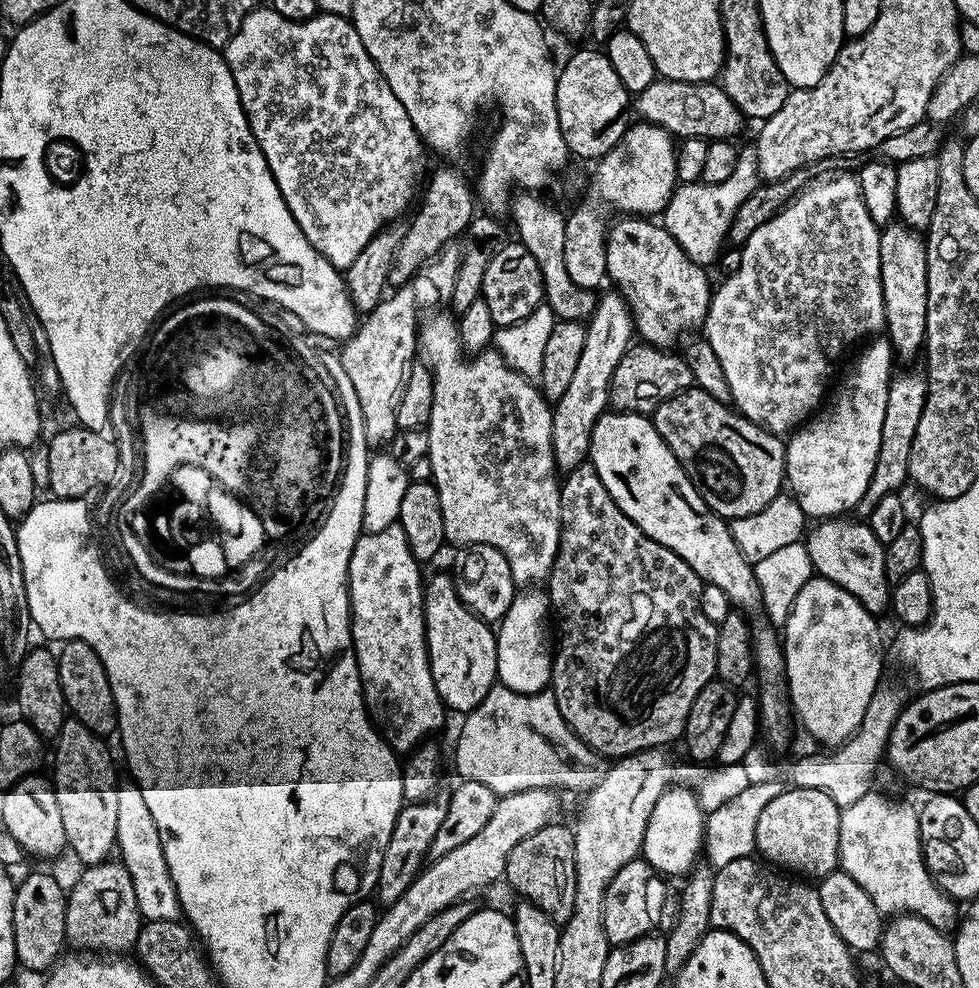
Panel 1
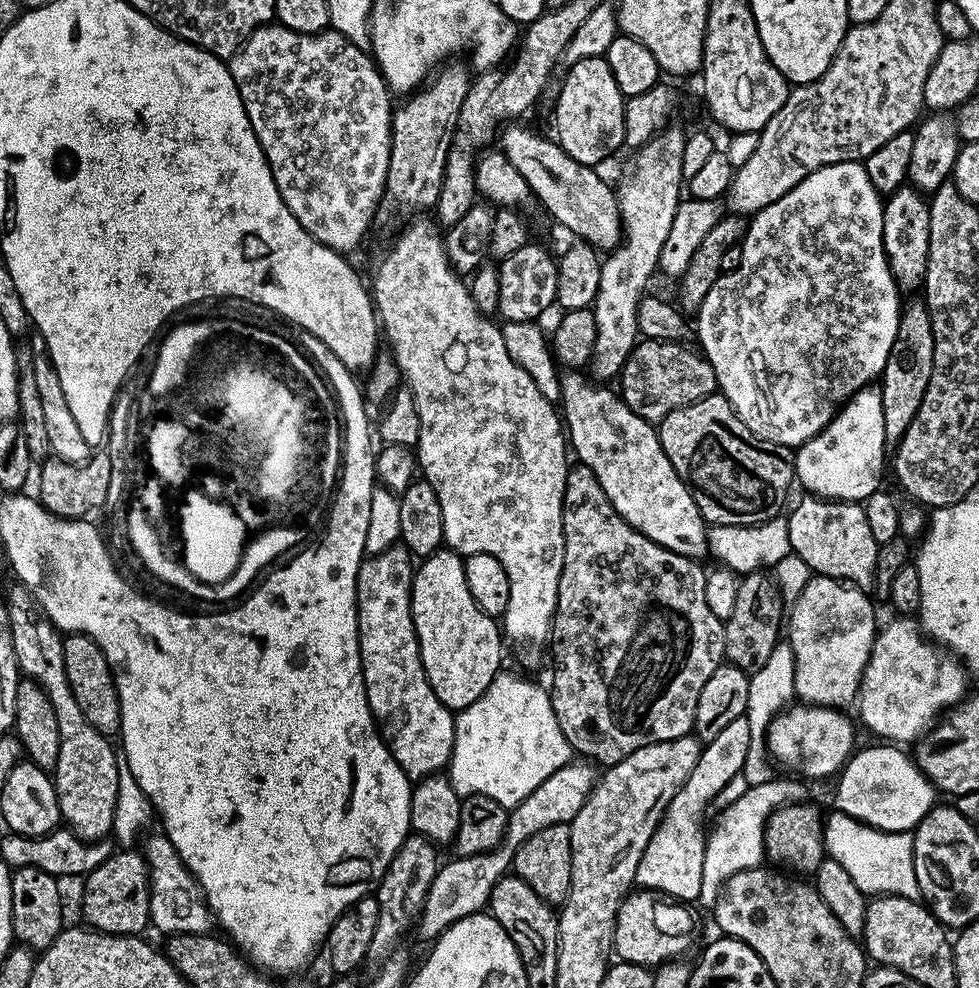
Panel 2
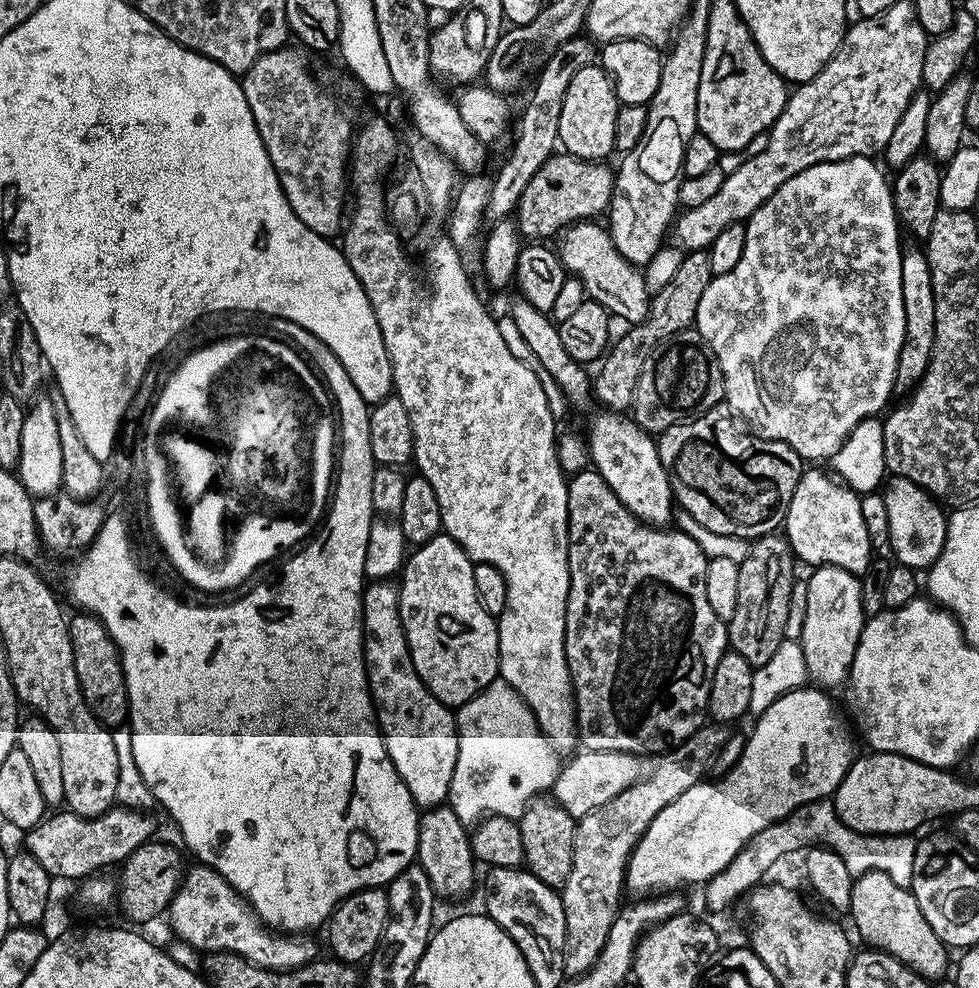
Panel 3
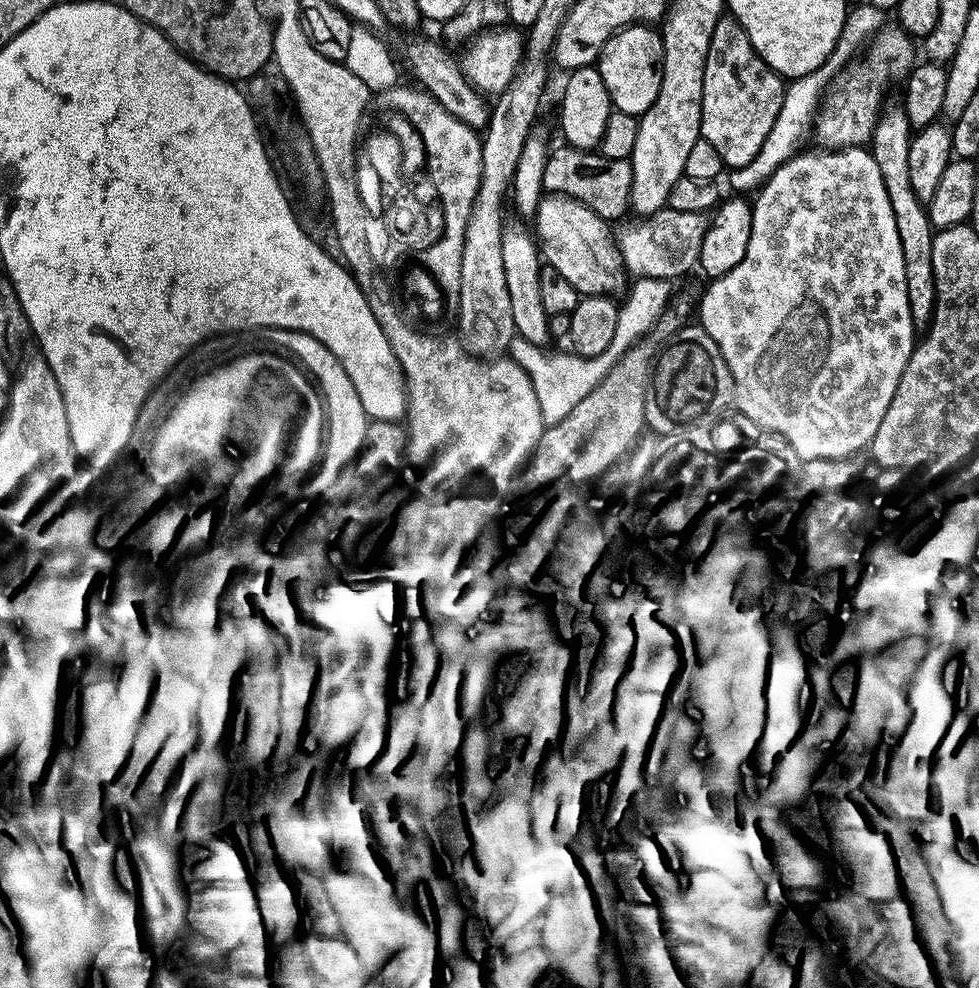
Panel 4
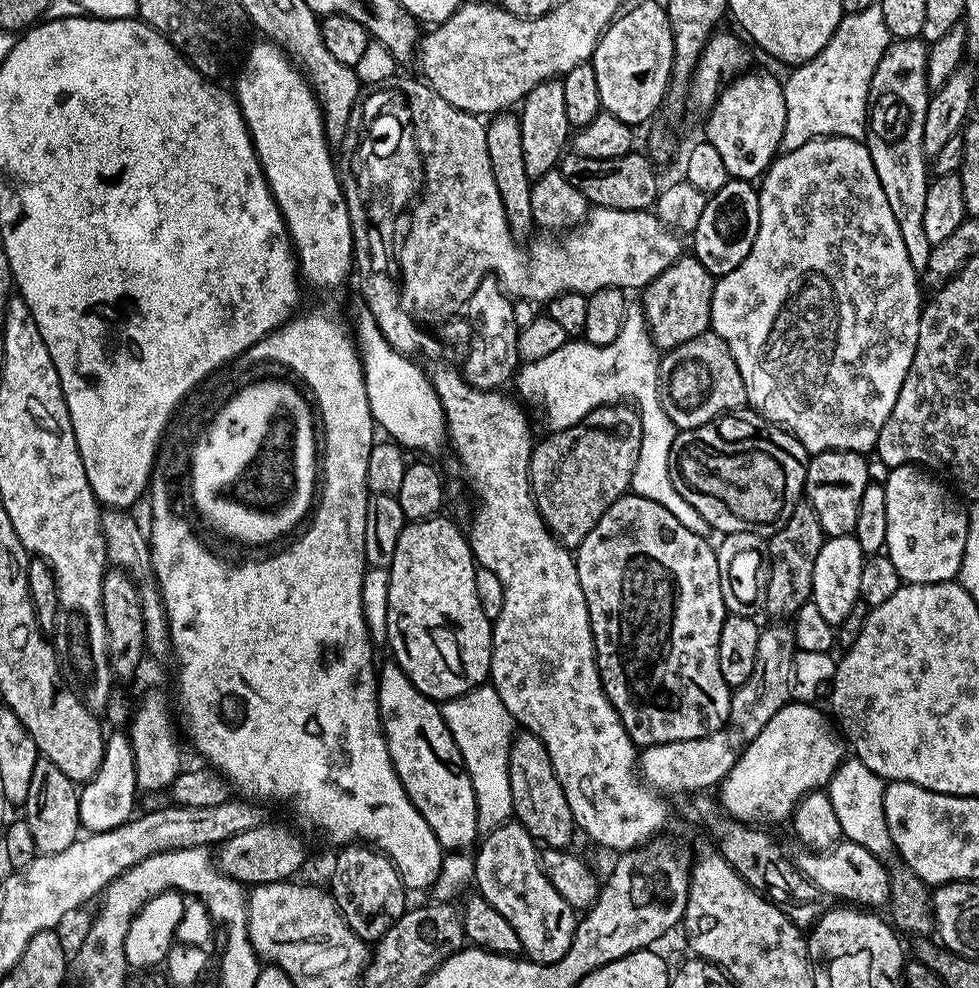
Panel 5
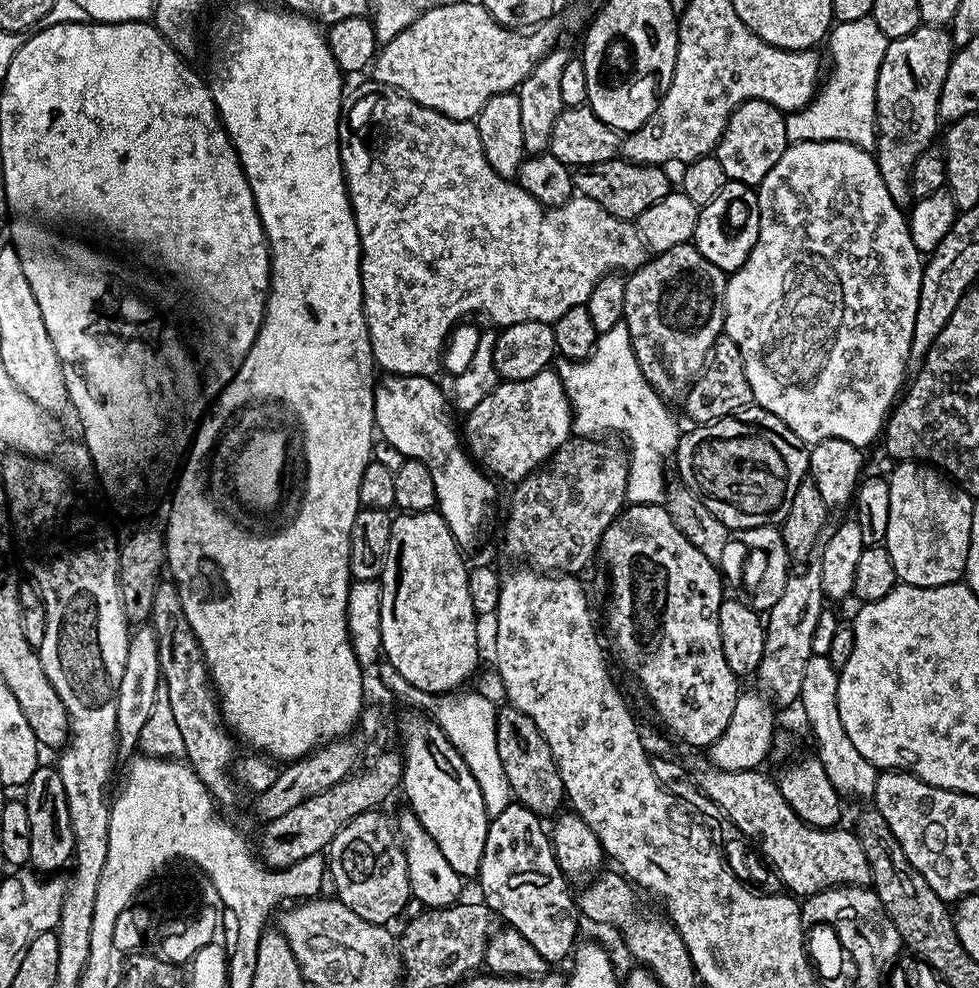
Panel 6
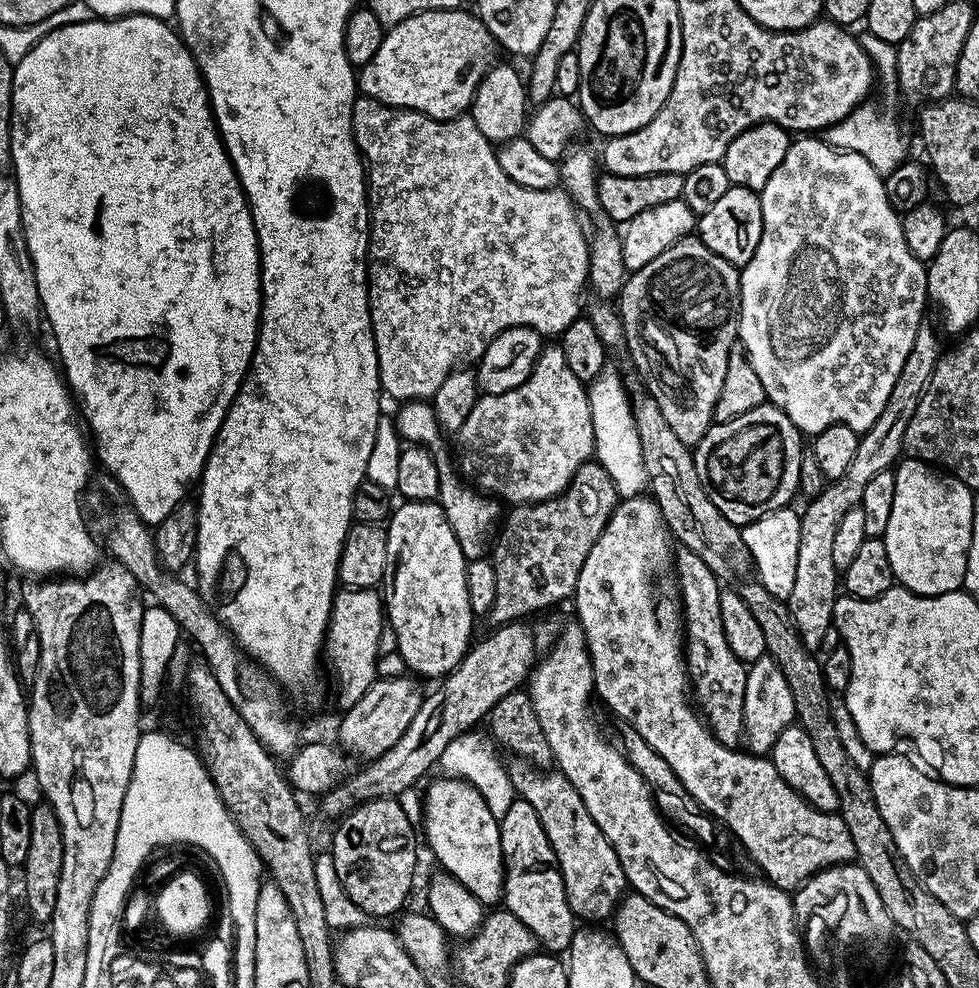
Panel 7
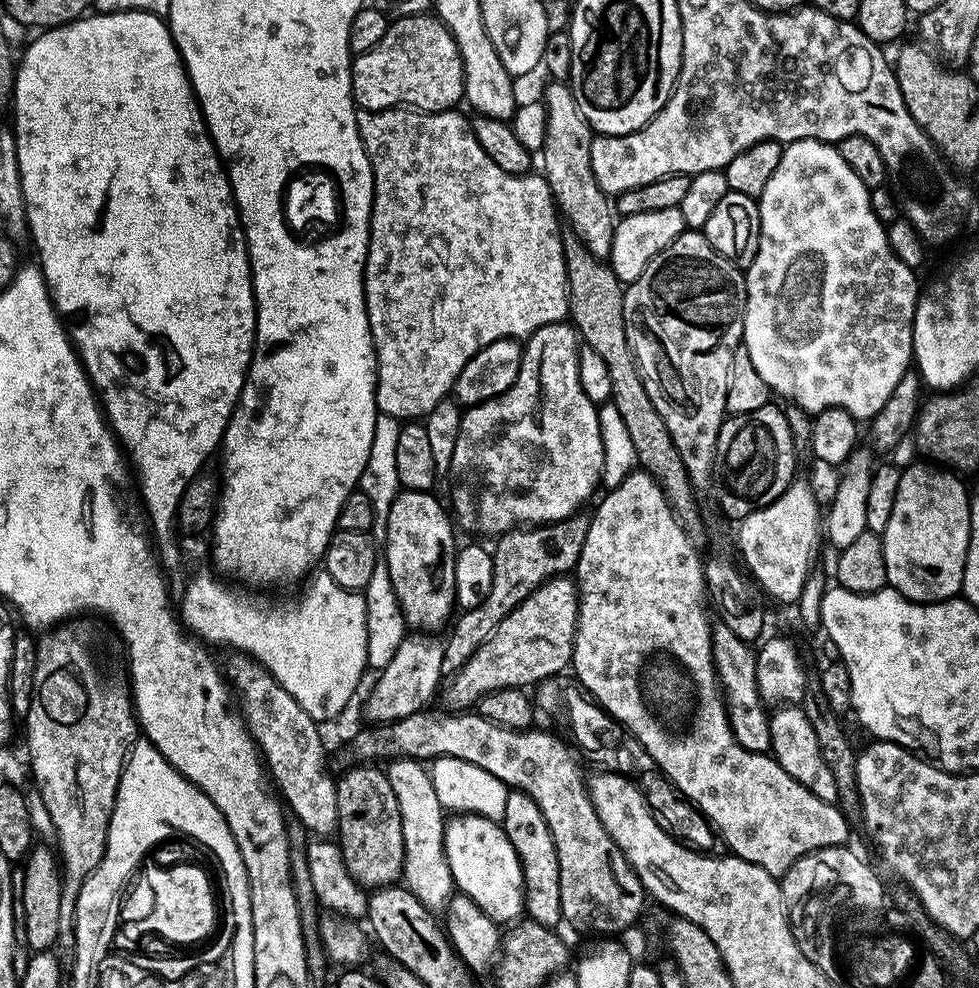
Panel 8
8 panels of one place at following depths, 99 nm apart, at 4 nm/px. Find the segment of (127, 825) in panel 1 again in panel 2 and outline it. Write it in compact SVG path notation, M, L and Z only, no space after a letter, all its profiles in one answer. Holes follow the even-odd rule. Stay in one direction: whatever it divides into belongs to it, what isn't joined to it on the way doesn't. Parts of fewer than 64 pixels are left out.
M163 834L152 836L142 847L142 855L148 864L148 893L150 894L151 927L168 936L178 934L211 933L214 917L208 908L208 900L191 870L184 865L184 859L174 850L170 838Z

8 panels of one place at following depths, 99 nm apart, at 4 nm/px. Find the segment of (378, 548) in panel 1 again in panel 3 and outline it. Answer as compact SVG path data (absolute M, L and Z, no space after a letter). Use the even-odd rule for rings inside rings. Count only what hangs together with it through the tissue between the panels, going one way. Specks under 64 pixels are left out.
M391 579L373 580L362 593L362 623L364 626L364 669L368 675L368 690L376 709L378 731L384 737L384 745L396 773L402 778L406 790L414 798L417 809L431 810L443 805L448 799L448 788L454 778L458 762L460 734L458 725L449 705L443 704L437 696L418 678L406 634L400 617L400 589Z

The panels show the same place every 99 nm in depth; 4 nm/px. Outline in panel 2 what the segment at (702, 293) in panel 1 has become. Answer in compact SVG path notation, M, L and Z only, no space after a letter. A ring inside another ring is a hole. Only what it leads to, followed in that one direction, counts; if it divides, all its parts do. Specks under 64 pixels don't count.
M512 122L499 133L498 144L504 156L510 158L514 170L526 178L529 193L533 197L540 199L540 204L557 220L560 224L565 224L572 232L577 232L577 237L583 238L597 250L611 250L617 248L624 234L624 224L620 220L620 211L613 185L608 185L599 176L595 167L574 162L566 150L562 150L555 139L543 140L536 132L531 132L528 128L523 128L520 122Z

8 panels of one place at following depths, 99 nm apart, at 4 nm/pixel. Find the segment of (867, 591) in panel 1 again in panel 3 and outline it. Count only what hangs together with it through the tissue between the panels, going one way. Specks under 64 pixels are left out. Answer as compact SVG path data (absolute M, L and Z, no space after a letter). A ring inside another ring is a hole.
M809 467L800 477L794 498L790 498L790 506L786 510L783 535L797 561L805 560L811 566L841 568L860 578L874 557L874 549L866 534L866 522L862 518L860 496L827 471L819 472L816 468L819 467Z

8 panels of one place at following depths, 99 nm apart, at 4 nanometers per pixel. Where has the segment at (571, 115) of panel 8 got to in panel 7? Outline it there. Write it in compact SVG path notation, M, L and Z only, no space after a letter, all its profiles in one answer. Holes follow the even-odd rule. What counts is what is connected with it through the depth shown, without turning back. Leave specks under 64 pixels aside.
M573 147L559 161L560 184L565 192L572 197L573 204L581 213L592 215L592 228L590 224L590 251L588 254L588 284L597 292L599 299L604 302L619 297L620 291L624 289L624 281L630 273L626 262L622 258L622 232L610 217L603 212L598 202L598 190L596 182L598 179L598 160L592 157L588 148ZM573 151L573 152L572 152ZM572 152L572 153L571 153ZM597 168L597 172L596 172ZM612 296L612 297L611 297Z

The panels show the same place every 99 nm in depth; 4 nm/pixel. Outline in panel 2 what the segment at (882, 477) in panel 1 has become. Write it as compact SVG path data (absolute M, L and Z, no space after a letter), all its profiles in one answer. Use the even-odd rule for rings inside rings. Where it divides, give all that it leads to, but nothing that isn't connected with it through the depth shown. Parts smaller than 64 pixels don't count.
M917 298L903 305L900 310L898 334L894 346L890 346L890 358L886 358L884 372L878 378L878 387L882 394L882 426L884 427L884 447L895 450L900 444L902 434L914 422L918 406L930 386L930 370L934 366L934 326L930 322L928 305Z

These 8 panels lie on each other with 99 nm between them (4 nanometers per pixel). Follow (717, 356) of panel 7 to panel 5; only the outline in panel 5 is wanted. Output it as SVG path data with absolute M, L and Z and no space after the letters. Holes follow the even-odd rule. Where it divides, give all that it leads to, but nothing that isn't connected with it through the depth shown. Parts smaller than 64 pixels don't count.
M684 254L675 260L658 278L654 278L642 289L644 304L642 311L652 333L652 342L660 350L671 350L698 338L709 331L712 322L712 295L716 280L708 273L706 266L696 260L695 255Z

